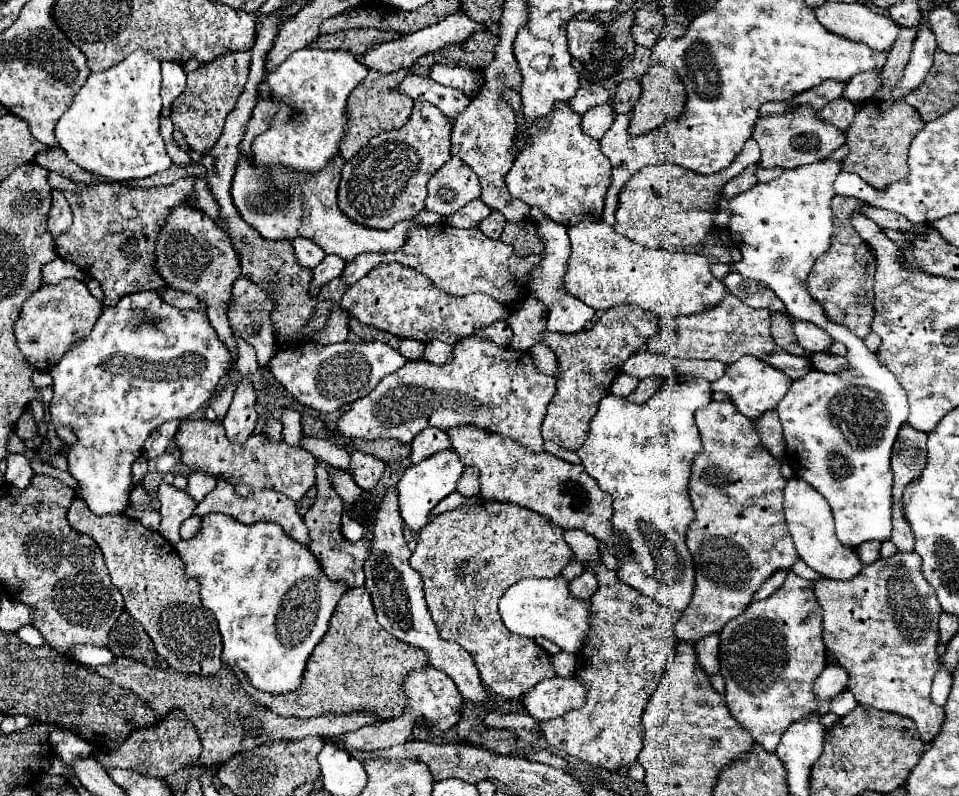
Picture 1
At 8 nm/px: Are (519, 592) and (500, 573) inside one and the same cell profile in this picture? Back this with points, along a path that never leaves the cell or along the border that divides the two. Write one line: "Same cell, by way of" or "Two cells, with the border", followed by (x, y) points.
Two cells, with the border (535, 639), (519, 636), (507, 630), (498, 611), (499, 600), (515, 582), (520, 582), (525, 578), (553, 579), (561, 575)

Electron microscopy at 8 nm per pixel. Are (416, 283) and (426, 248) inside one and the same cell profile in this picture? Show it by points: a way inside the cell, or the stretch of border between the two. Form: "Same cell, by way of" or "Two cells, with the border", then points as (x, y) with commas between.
Two cells, with the border (362, 278), (369, 275), (369, 272), (372, 272), (381, 264), (397, 263), (424, 274), (437, 288), (451, 296), (465, 297), (470, 294)

